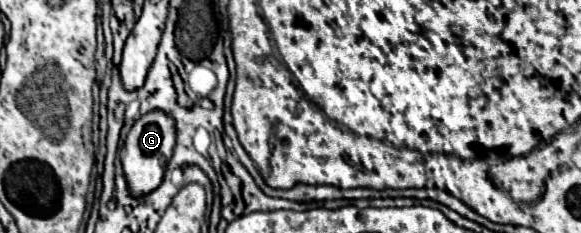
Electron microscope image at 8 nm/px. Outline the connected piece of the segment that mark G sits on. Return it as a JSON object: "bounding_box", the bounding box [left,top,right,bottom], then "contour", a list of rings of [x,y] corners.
{"bounding_box":[121,110,175,198],"contour":[[[155,110],[141,116],[133,124],[133,128],[125,138],[125,158],[121,160],[127,188],[133,198],[143,198],[151,194],[155,188],[159,188],[159,184],[163,182],[167,162],[173,154],[173,146],[175,146],[175,126],[167,114]]]}

